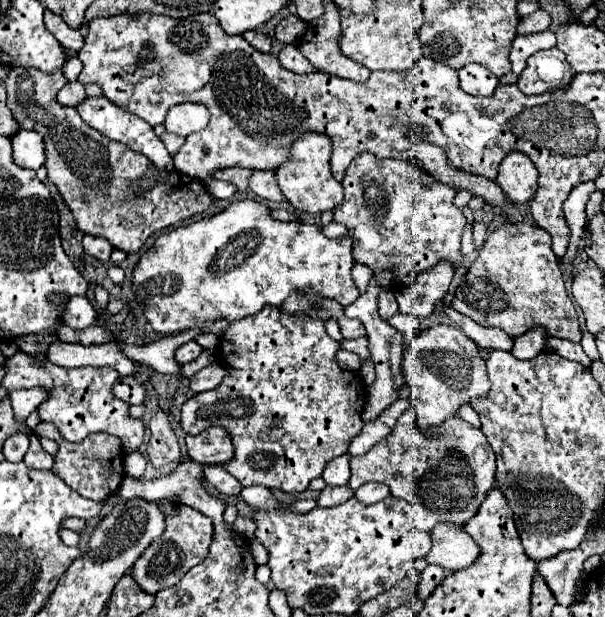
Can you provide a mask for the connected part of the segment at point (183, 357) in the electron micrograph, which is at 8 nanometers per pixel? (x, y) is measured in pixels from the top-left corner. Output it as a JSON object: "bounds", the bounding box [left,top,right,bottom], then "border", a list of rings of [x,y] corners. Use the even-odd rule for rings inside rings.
{"bounds":[175,340,203,364],"border":[[[191,340],[191,342],[187,342],[187,344],[183,344],[183,346],[177,348],[177,352],[175,352],[175,360],[177,360],[179,364],[193,362],[195,358],[199,358],[201,352],[203,352],[203,348],[201,348],[195,340]]]}

